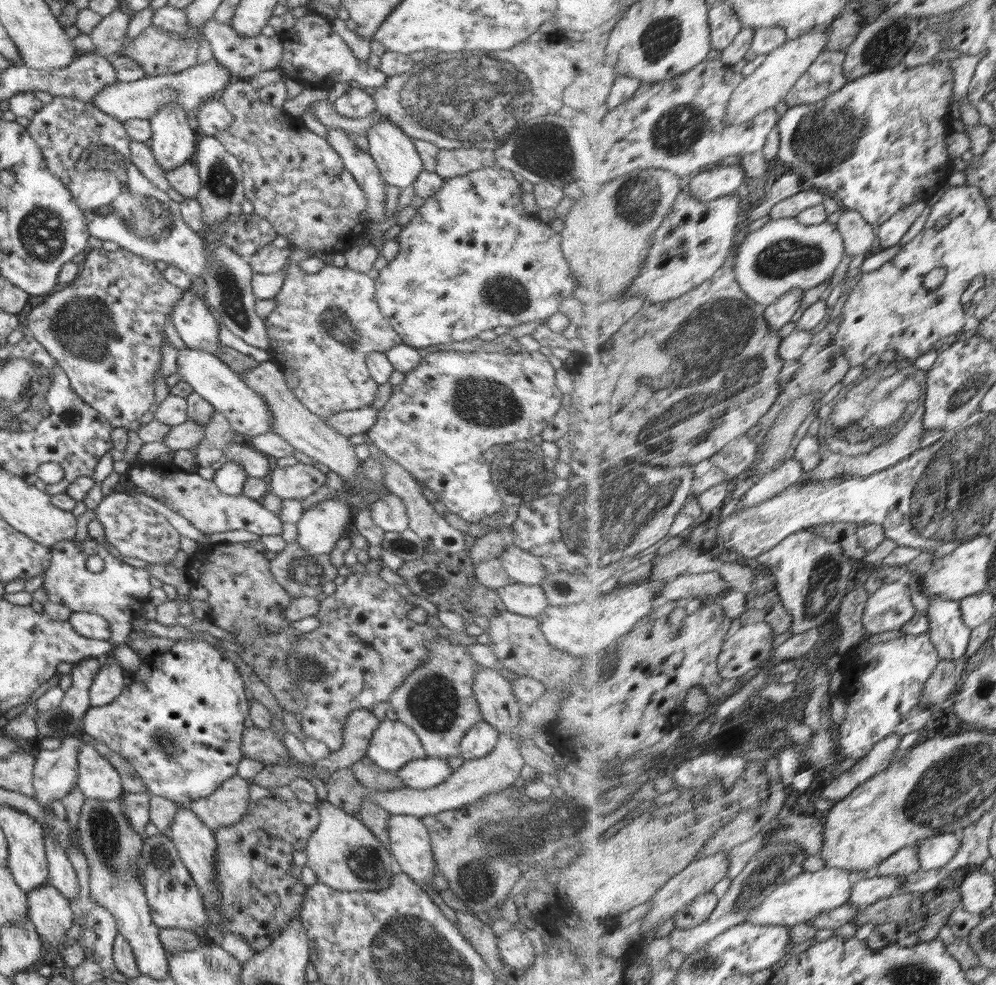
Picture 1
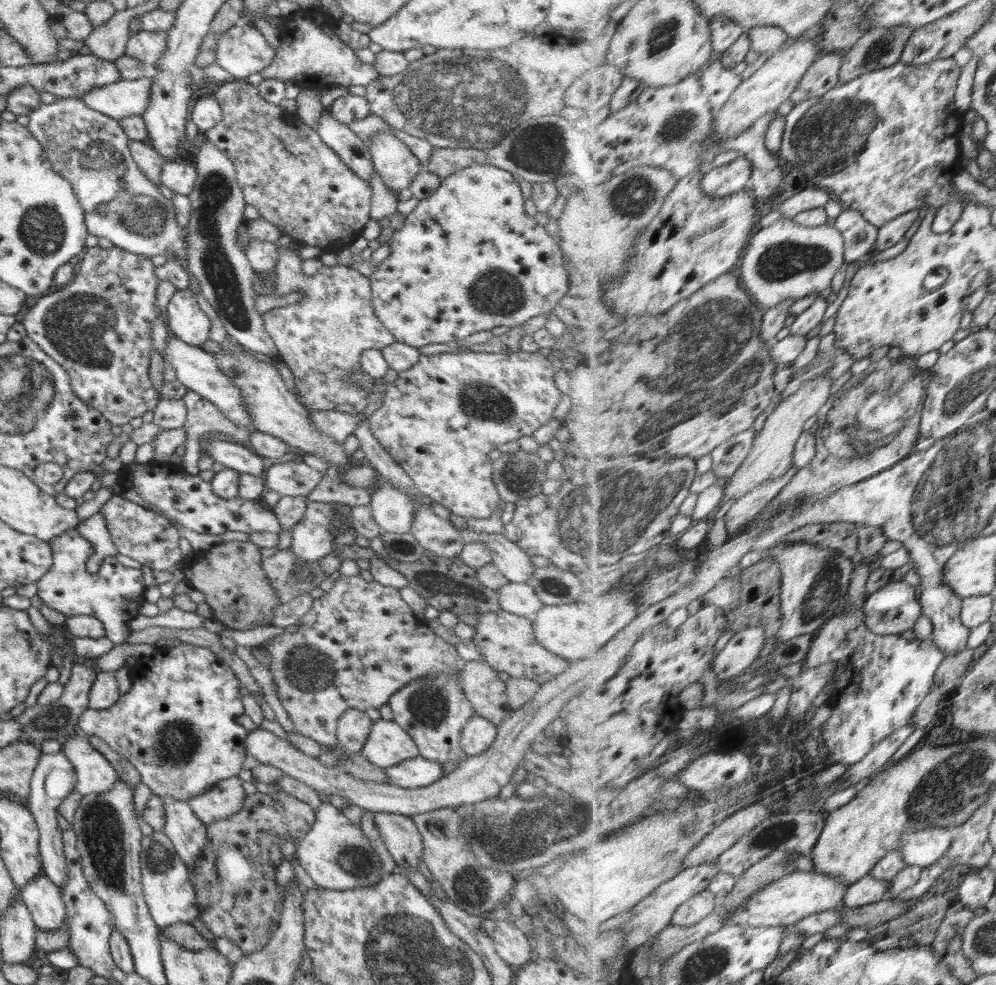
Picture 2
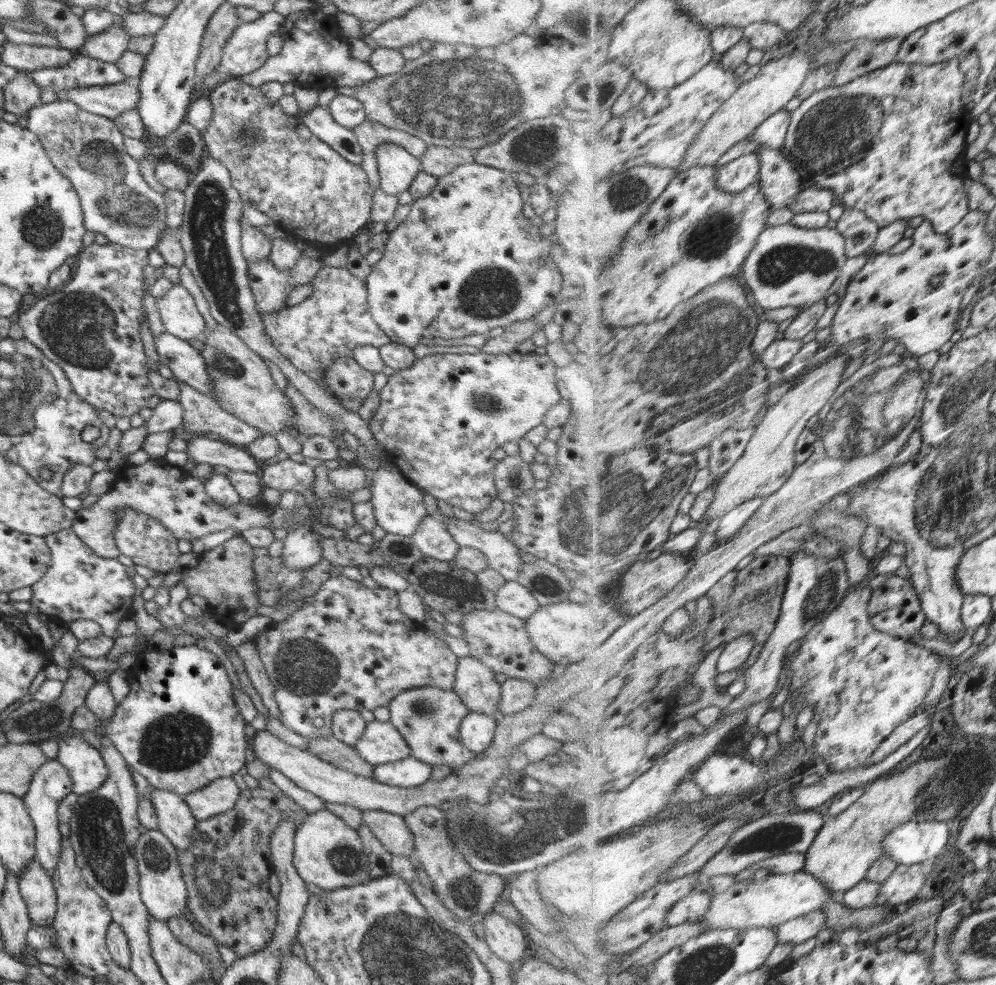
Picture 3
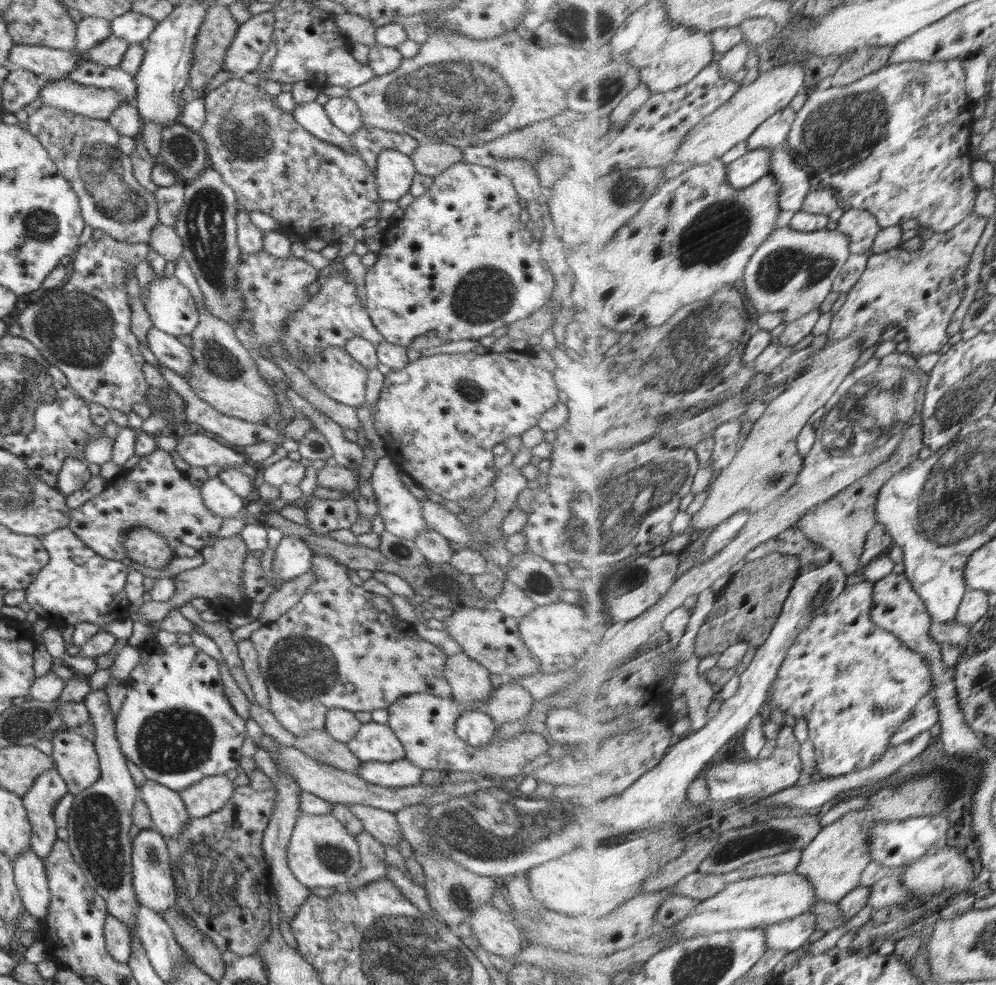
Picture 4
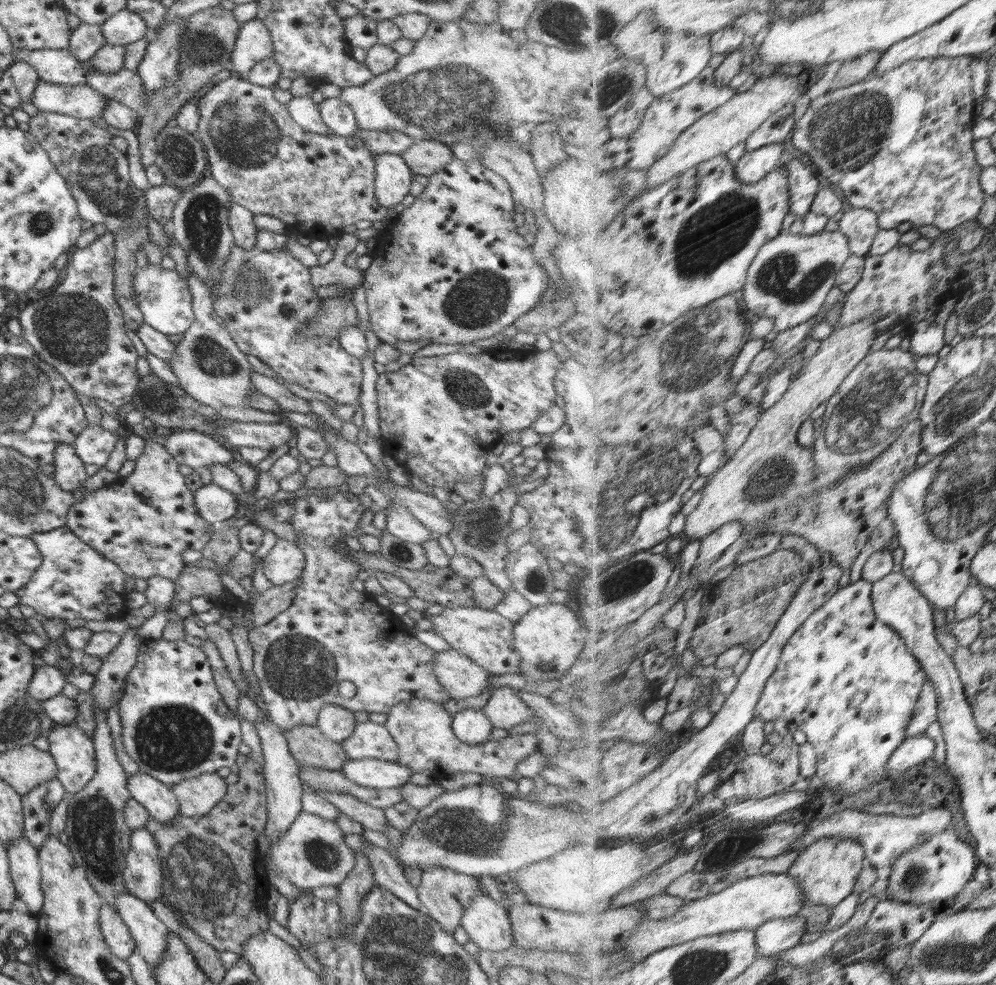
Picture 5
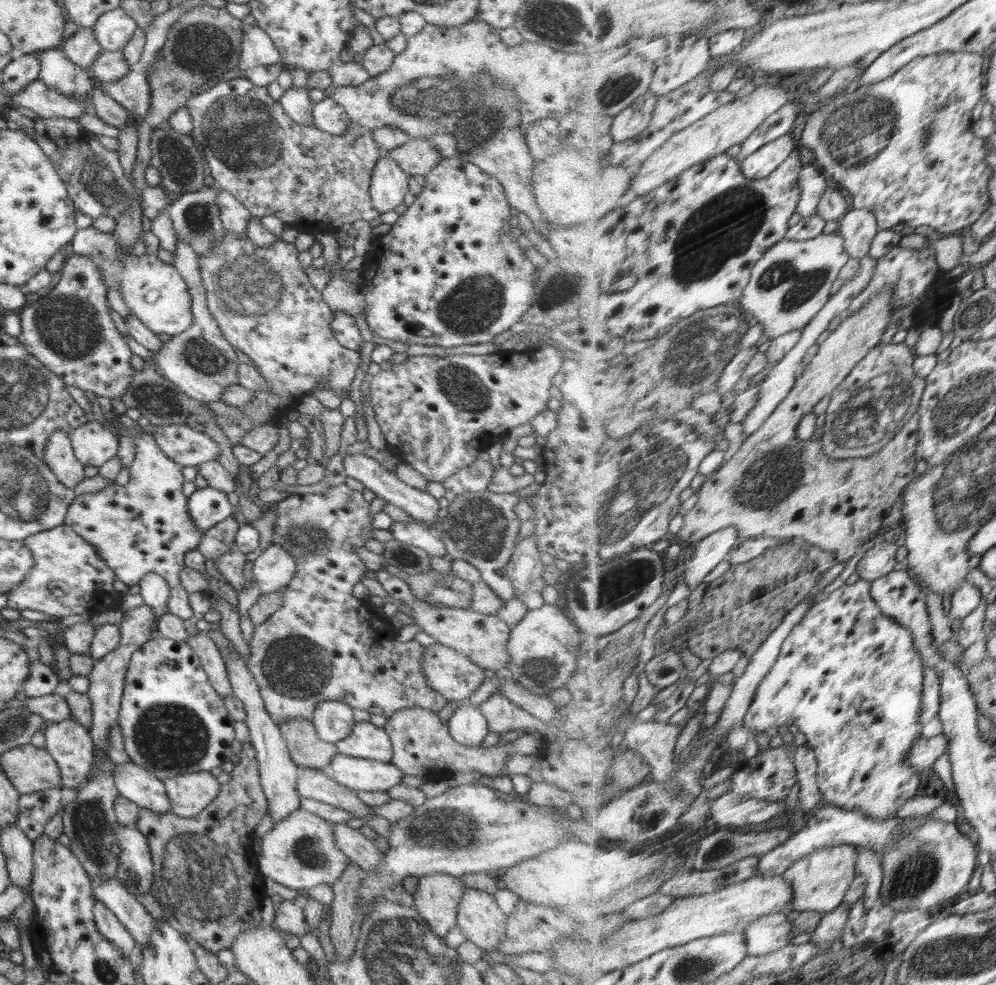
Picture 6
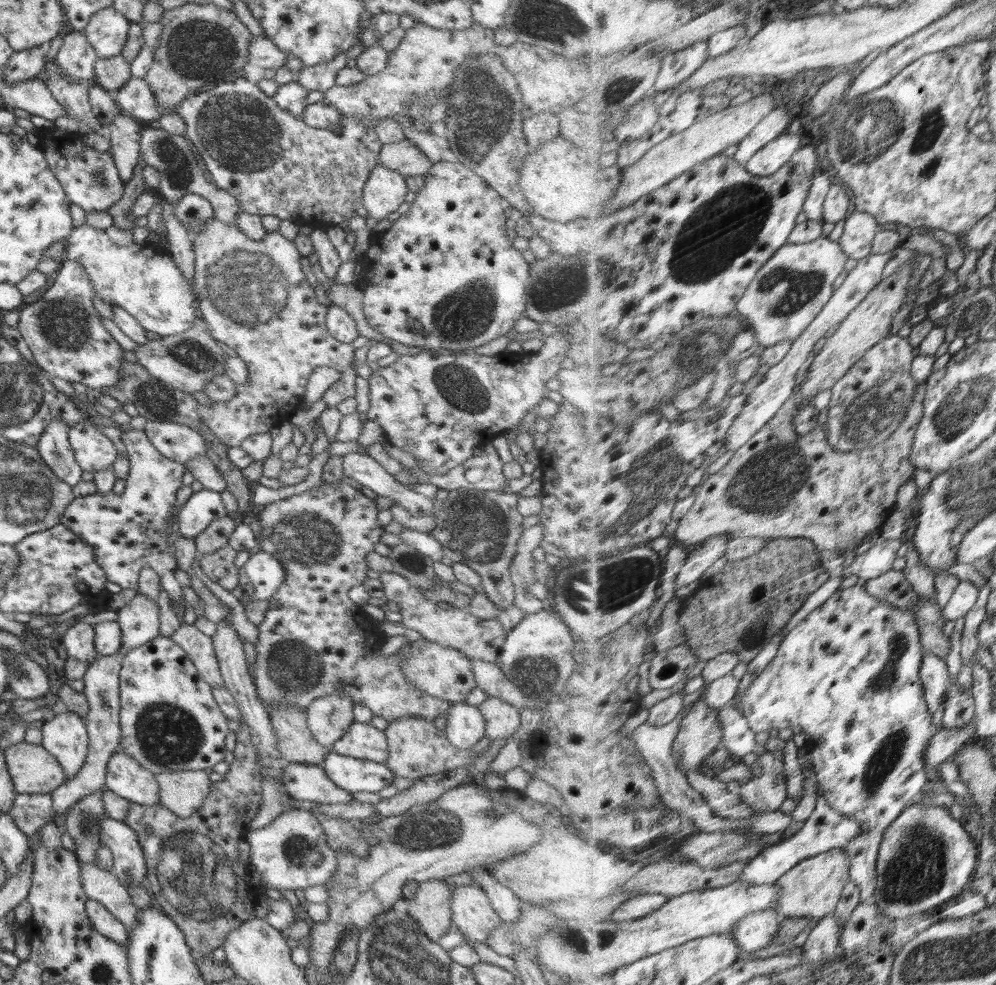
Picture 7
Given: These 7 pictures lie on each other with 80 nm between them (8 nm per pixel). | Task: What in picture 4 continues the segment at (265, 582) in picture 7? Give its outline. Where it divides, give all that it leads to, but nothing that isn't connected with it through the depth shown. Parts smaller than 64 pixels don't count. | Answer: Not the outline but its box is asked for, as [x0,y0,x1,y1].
[272,536,313,581]

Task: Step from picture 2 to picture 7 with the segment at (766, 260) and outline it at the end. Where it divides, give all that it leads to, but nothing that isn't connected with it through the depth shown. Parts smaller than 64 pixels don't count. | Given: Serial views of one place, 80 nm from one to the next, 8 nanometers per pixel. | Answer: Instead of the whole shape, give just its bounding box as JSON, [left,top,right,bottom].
[736,237,850,348]

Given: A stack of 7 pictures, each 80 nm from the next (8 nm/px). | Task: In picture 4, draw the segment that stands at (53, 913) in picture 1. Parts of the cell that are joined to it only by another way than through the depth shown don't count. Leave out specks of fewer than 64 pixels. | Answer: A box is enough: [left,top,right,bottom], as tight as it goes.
[13,848,51,923]

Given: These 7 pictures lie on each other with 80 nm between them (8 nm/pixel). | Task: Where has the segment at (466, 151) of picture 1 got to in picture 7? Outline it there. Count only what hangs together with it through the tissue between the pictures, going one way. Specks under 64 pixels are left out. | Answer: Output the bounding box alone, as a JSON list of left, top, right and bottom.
[378,139,432,176]

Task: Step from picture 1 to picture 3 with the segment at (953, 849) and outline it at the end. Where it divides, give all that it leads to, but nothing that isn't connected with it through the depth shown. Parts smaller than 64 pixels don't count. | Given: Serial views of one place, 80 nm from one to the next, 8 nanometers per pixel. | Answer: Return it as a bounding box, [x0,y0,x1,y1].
[885,820,954,865]

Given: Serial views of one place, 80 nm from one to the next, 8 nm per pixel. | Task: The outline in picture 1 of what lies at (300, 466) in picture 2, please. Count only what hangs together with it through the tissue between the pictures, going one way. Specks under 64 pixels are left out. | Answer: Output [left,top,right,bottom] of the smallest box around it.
[270,463,327,500]

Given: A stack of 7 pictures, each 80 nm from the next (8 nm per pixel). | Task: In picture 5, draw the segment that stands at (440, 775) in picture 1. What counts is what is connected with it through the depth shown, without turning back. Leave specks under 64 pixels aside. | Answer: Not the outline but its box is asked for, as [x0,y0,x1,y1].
[341,759,413,788]

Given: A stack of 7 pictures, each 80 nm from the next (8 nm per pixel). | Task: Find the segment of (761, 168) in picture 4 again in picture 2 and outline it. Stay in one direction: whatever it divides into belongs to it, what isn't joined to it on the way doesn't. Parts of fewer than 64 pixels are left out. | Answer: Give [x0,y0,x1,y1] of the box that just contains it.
[704,155,753,198]

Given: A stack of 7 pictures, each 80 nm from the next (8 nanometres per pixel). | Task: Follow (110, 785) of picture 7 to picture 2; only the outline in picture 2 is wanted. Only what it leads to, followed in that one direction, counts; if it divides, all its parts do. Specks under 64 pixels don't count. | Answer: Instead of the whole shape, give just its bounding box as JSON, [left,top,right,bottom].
[162,797,207,872]

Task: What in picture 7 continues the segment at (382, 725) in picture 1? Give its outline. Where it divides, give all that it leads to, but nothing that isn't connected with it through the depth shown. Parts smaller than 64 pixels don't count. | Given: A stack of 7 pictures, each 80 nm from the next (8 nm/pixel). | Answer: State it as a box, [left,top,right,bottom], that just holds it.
[334,722,388,764]

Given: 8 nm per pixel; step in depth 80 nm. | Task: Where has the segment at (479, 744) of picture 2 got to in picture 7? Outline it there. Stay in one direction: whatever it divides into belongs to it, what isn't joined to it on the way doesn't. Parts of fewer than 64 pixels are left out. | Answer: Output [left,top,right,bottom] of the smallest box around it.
[443,701,485,749]

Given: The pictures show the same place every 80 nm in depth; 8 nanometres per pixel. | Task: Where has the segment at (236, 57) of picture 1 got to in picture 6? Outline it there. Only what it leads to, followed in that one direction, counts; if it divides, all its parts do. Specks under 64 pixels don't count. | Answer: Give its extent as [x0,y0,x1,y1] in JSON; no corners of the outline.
[238,26,281,71]

